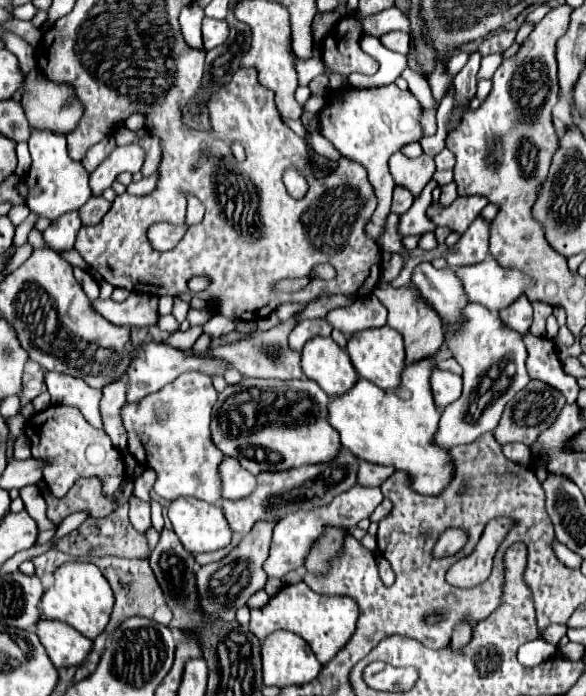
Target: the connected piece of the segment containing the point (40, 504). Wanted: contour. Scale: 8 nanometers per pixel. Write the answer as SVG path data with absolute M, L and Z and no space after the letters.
M26 486L26 488L20 490L20 496L22 496L24 504L26 504L28 514L36 520L38 528L40 530L52 530L54 526L46 520L46 502L44 502L40 490L36 486Z

